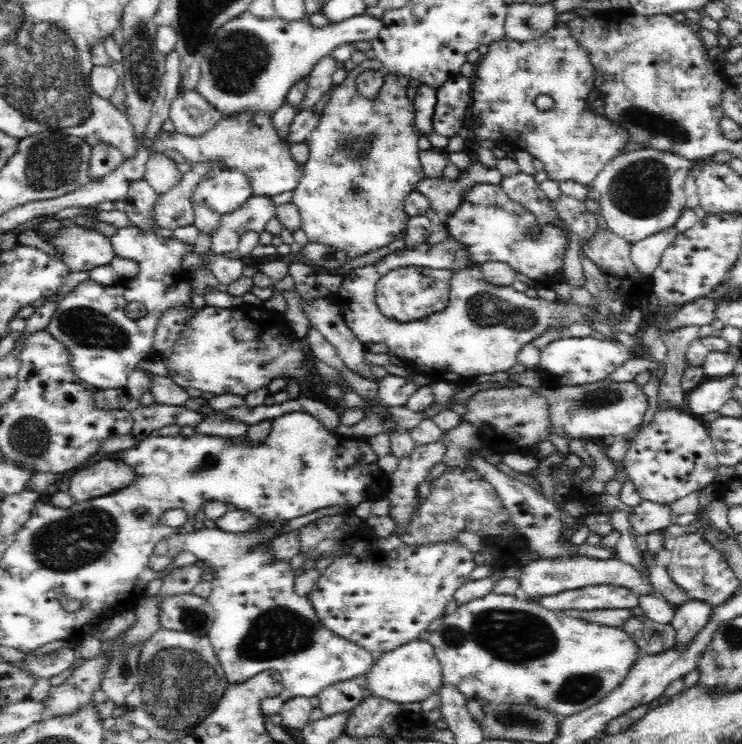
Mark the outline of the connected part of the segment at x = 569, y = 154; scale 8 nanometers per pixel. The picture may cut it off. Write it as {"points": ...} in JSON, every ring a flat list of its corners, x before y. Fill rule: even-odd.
{"points":[[556,24,550,32,542,38,530,42,516,42,504,38,500,42,490,44,489,52,482,56,482,61,476,68,475,79,472,84,472,108,470,114,475,119,475,138,490,140,490,142,507,142,513,149,525,150,533,158,544,163,548,178,552,180,576,182,590,187,594,177,601,168,611,161,621,147,629,141,621,128,612,126,598,111,588,112,585,109,585,99,593,89,592,67,588,55,576,44,569,35,566,24],[538,94,550,94,554,105,549,111,540,111,534,105,534,98]]}

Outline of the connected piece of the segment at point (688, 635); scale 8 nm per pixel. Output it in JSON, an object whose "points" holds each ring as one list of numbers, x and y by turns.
{"points":[[688,599,675,609,671,623,676,629,676,645,685,645,699,632,713,607,706,601]]}

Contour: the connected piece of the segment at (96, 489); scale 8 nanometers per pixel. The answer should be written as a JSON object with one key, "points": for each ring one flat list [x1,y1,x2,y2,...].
{"points":[[94,460,70,475,69,492,75,502,84,502,130,486,136,478,134,468,120,460]]}

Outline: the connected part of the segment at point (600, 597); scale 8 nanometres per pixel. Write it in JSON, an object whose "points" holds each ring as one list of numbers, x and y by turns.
{"points":[[597,584,585,586,574,590,565,590,556,594,556,596,546,596,540,600,532,600,540,603,544,608,553,611,568,612,571,609,580,609,585,611,602,610,607,608,633,609,640,606,639,595,632,589,625,586,616,586,614,584]]}

